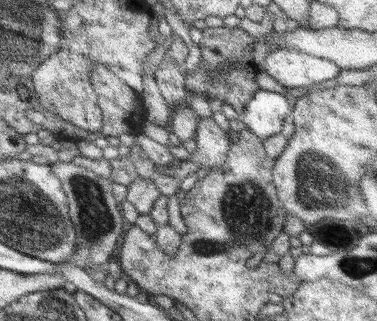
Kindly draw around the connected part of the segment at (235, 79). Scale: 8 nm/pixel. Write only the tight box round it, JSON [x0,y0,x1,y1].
[186,26,259,115]

